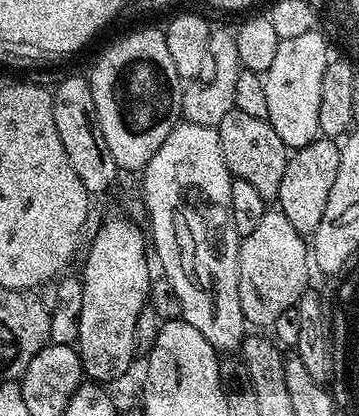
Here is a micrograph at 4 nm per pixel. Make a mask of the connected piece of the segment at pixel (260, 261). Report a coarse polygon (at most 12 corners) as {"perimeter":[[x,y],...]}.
{"perimeter":[[278,208],[240,240],[238,296],[270,328],[309,289],[310,246]]}

